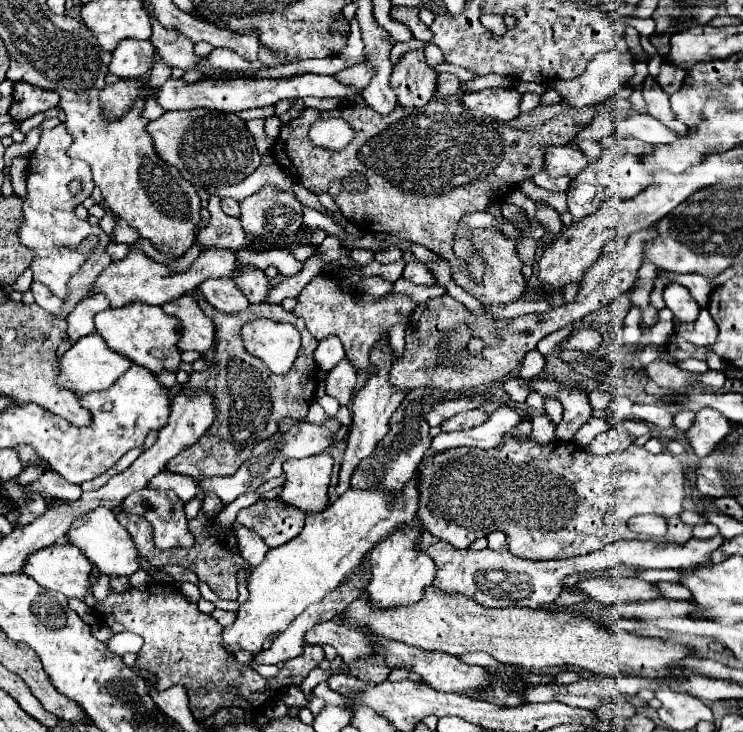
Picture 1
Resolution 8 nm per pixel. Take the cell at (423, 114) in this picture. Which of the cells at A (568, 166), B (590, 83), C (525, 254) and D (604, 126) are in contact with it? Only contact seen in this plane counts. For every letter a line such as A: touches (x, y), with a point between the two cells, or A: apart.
A: touches (551, 145)
B: touches (578, 107)
C: touches (517, 253)
D: touches (588, 123)

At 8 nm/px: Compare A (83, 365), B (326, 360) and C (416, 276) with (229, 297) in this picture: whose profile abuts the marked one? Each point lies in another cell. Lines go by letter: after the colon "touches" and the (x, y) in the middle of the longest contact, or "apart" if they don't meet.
A: apart
B: apart
C: apart

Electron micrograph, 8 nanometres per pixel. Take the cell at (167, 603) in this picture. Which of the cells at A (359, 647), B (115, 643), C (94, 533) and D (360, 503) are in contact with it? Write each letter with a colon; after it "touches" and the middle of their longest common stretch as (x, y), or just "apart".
A: touches (313, 644)
B: touches (133, 633)
C: touches (118, 592)
D: touches (222, 643)

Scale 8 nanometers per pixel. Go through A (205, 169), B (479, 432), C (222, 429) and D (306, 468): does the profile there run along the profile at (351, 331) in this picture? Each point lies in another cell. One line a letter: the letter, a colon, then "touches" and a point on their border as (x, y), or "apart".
A: apart
B: apart
C: touches (305, 325)
D: apart

